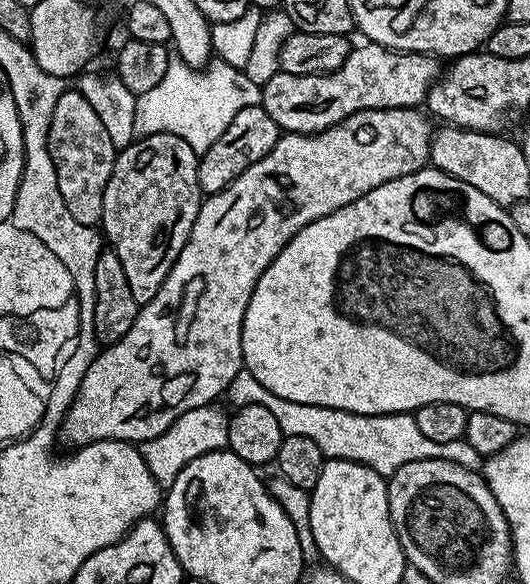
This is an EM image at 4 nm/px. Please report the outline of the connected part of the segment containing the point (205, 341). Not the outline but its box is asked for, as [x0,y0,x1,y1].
[59,107,434,446]

